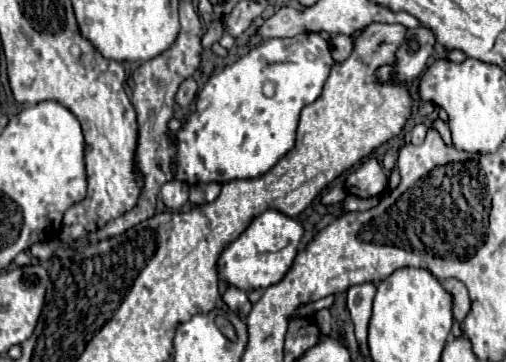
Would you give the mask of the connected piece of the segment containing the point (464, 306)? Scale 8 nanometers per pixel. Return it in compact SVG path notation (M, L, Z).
M446 279L442 281L442 287L446 287L446 291L450 291L452 295L452 303L454 303L454 319L460 323L464 319L464 315L470 311L470 299L468 299L468 291L464 287L464 283L460 283L458 279Z

